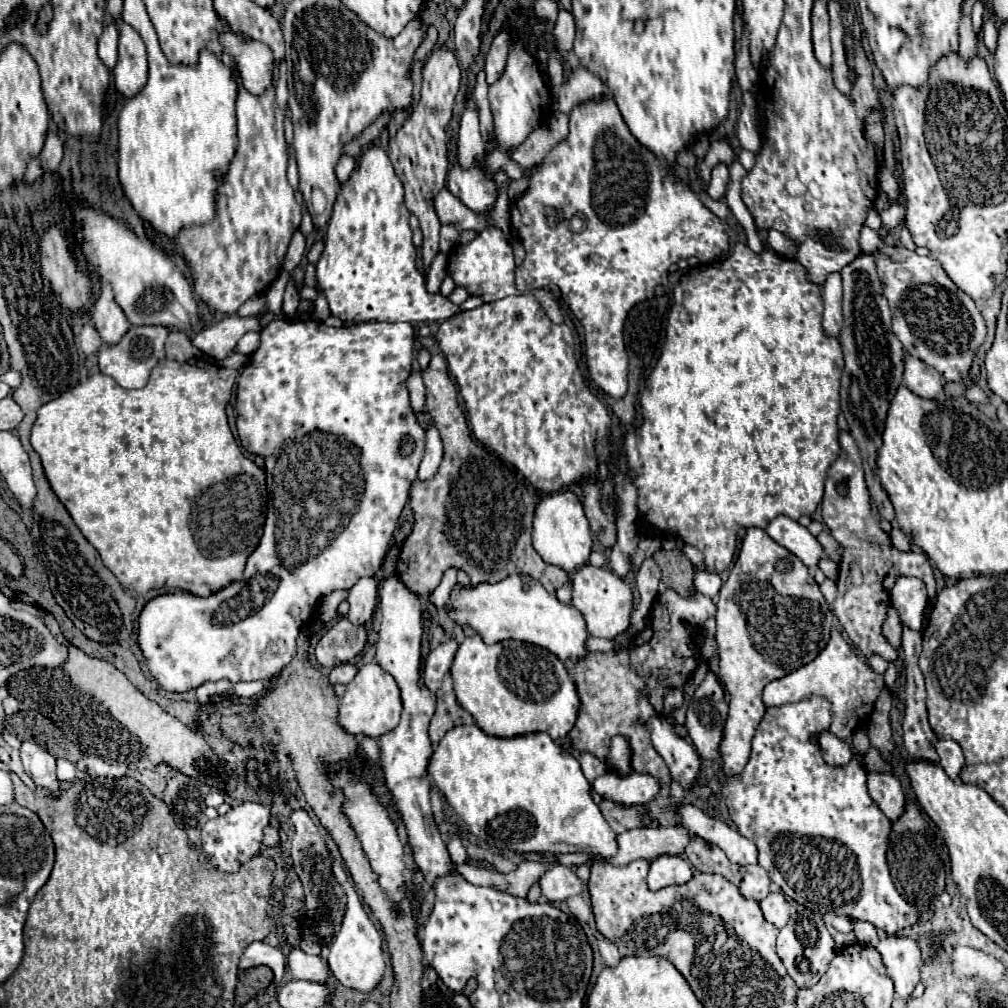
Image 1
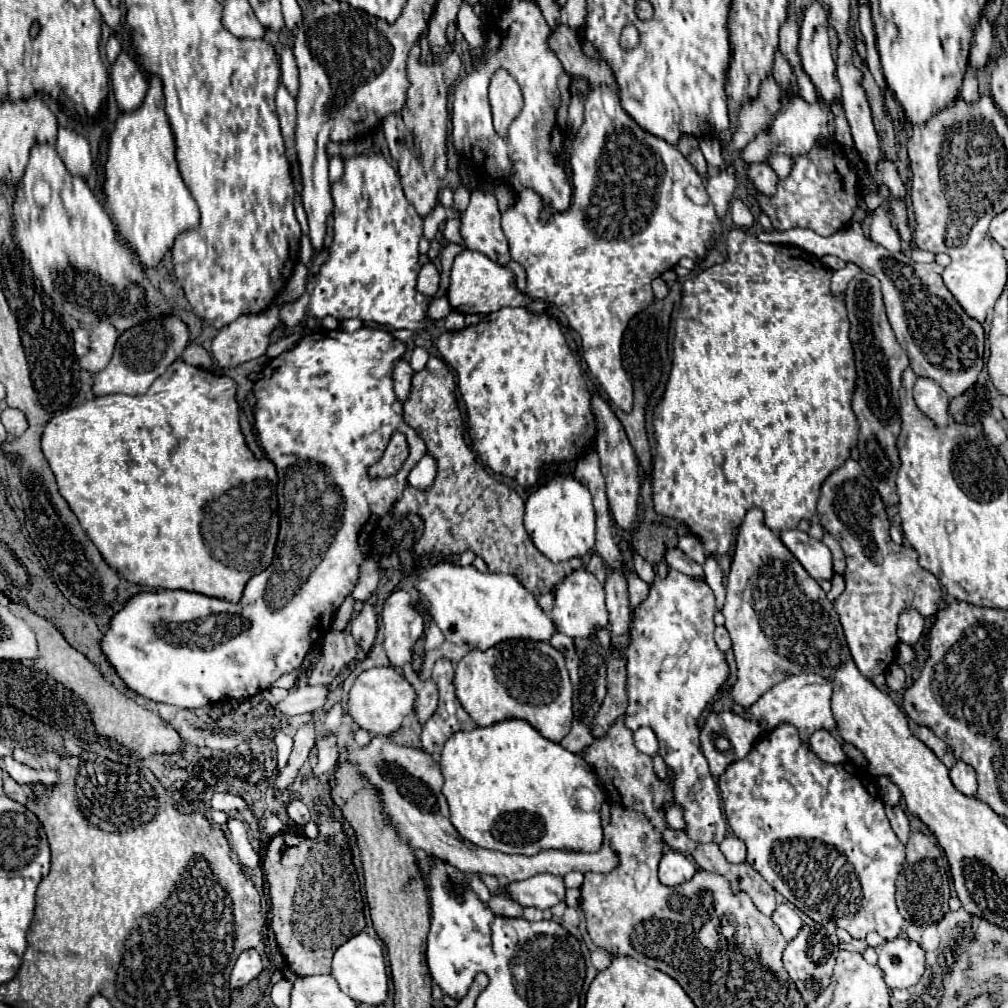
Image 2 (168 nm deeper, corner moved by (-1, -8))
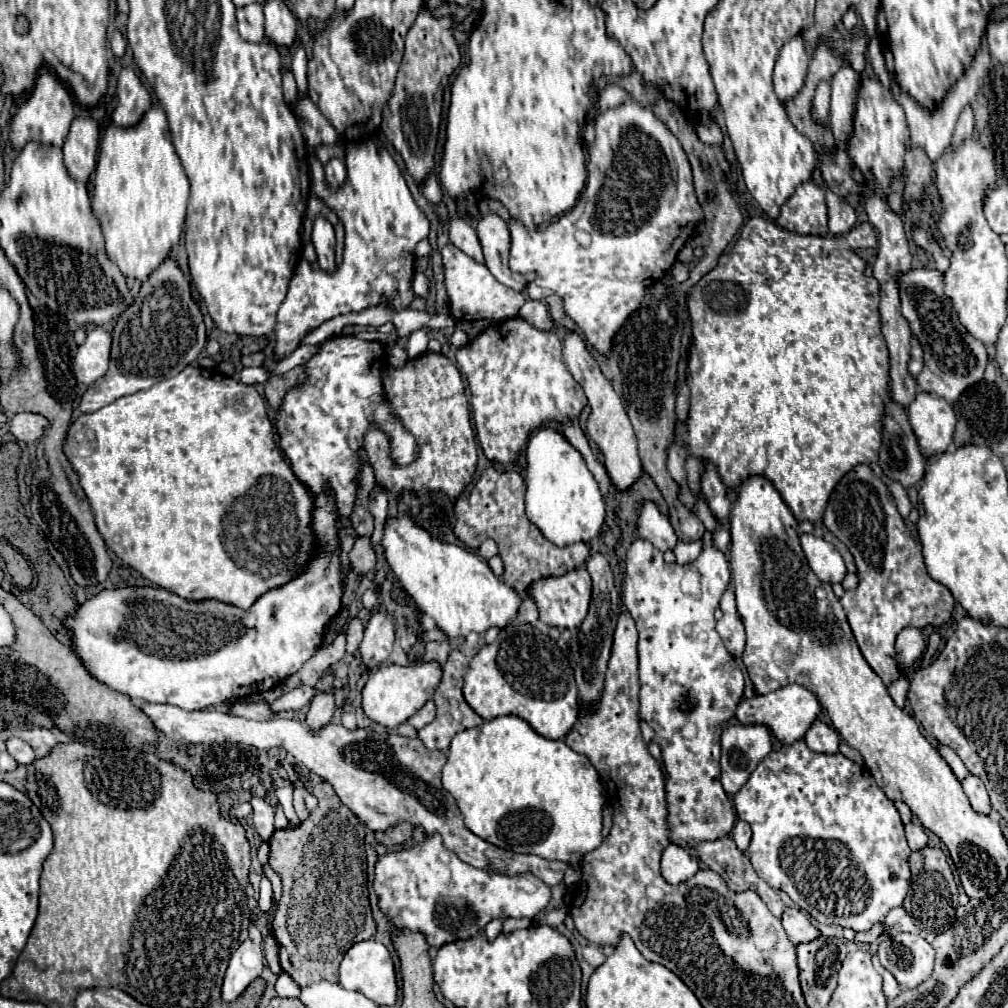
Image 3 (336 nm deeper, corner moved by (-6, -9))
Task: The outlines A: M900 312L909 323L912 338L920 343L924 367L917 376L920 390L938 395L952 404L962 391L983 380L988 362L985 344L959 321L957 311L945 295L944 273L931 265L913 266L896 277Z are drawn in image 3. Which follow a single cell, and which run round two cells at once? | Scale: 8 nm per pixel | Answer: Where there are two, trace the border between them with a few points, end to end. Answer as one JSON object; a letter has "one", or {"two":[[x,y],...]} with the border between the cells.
{"A":"one"}

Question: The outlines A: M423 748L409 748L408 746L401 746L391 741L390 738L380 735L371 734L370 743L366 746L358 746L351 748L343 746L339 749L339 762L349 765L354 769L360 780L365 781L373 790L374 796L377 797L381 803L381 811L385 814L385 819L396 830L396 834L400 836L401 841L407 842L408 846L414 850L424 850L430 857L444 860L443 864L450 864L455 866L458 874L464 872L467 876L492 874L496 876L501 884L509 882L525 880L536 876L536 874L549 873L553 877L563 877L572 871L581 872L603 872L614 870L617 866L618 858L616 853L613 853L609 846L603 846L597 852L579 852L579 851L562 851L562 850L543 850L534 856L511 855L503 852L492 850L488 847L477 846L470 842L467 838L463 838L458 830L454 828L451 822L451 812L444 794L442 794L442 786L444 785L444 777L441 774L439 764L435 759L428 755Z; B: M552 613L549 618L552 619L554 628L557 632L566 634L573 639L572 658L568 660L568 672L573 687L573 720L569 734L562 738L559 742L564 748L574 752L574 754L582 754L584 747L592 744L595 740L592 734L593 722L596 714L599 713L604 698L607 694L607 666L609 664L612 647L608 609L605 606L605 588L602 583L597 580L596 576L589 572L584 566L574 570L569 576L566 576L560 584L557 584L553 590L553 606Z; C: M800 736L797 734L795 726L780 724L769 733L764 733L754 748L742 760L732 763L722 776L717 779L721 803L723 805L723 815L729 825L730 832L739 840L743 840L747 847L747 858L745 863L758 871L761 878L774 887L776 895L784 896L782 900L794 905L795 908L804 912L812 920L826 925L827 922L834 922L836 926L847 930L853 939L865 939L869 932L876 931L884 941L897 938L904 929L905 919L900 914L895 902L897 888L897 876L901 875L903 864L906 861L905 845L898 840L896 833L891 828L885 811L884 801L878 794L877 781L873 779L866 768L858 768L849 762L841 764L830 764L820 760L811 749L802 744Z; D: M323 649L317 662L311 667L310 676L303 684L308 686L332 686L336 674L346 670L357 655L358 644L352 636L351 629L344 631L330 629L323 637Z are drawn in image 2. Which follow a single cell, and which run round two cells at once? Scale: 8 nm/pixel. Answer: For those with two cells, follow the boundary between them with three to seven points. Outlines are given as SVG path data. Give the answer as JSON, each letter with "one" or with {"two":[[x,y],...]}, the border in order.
{"A":"one","B":{"two":[[607,628],[600,626],[585,637],[572,638]]},"C":"one","D":"one"}

